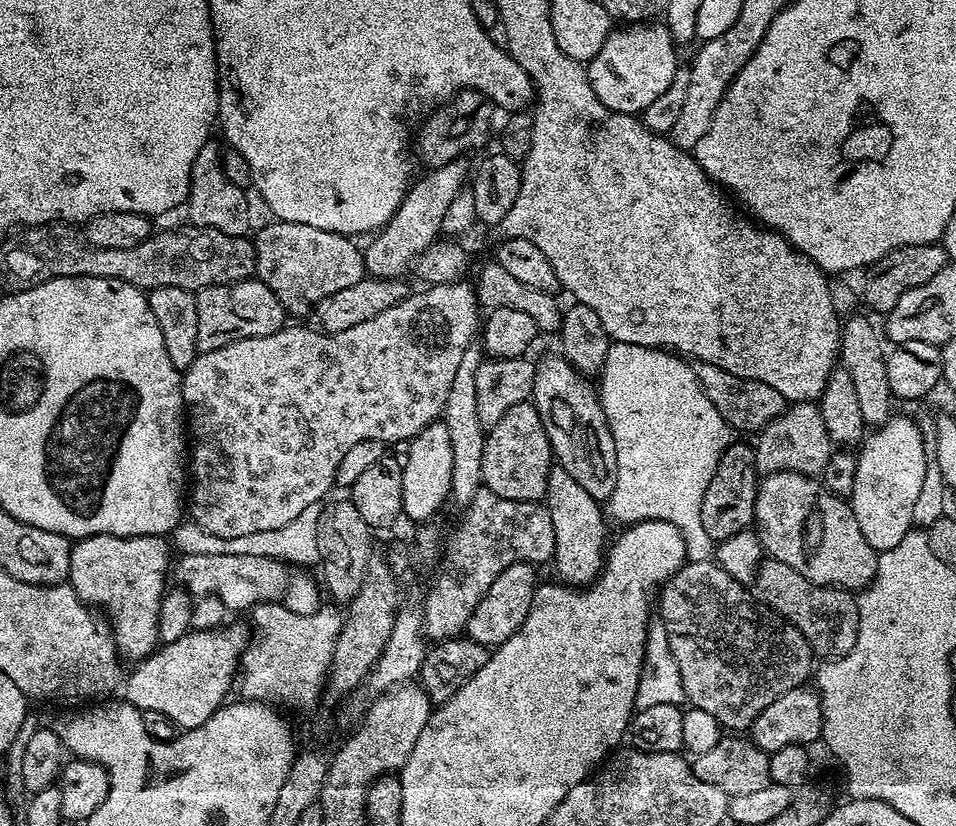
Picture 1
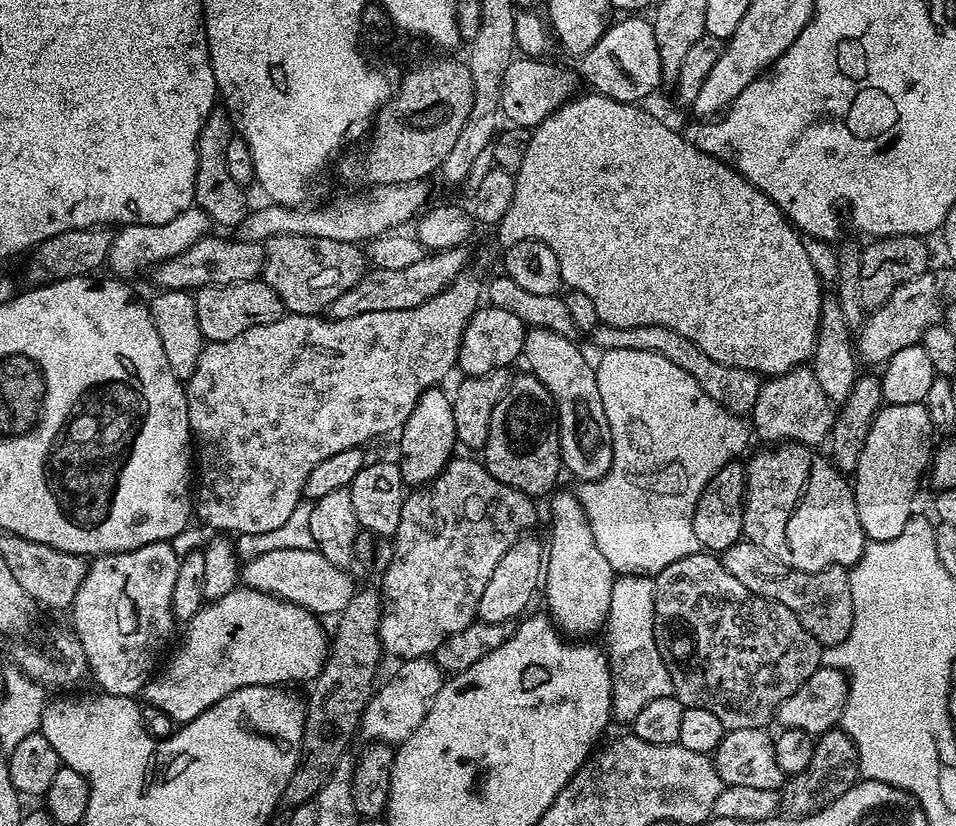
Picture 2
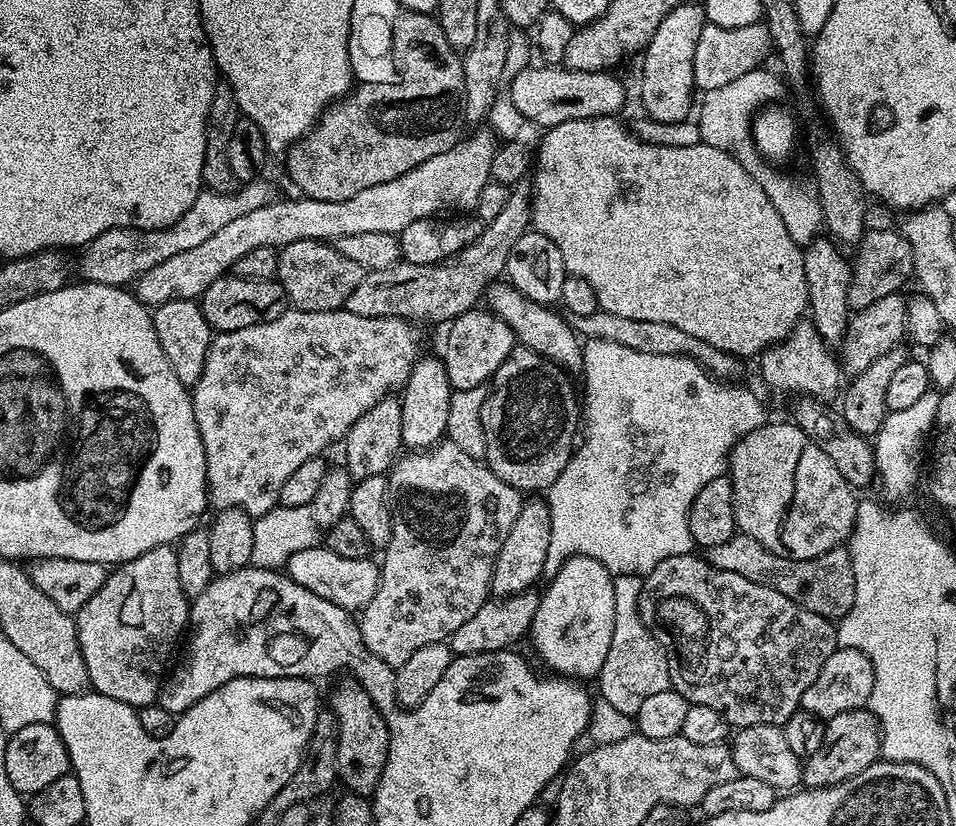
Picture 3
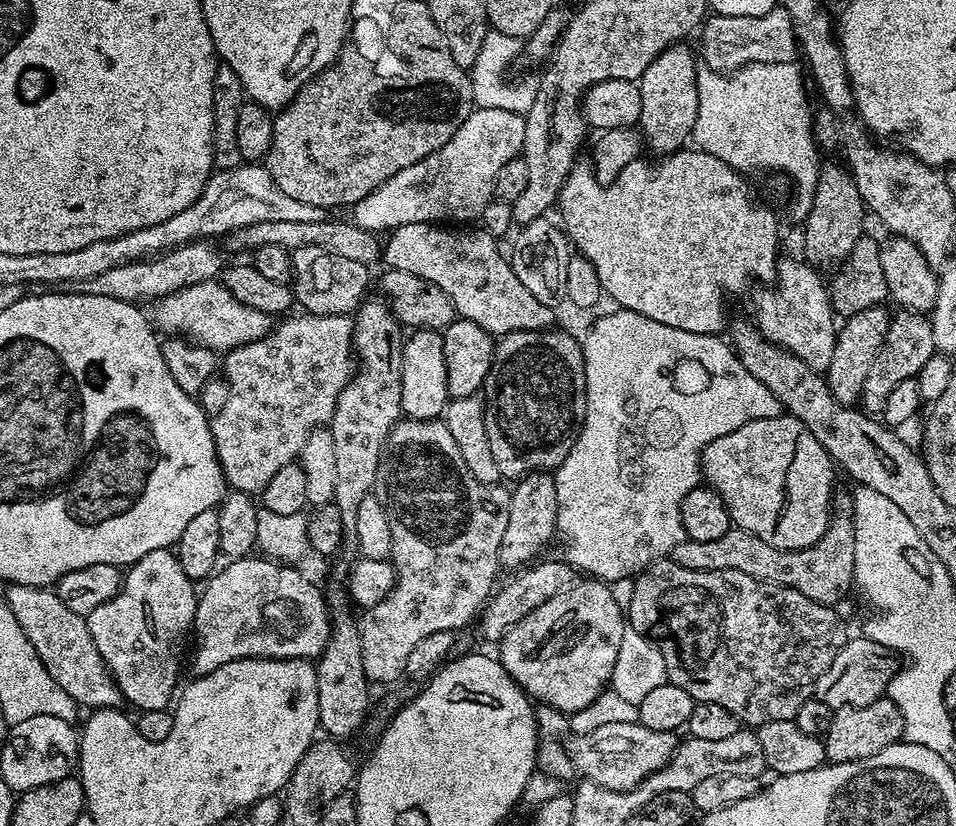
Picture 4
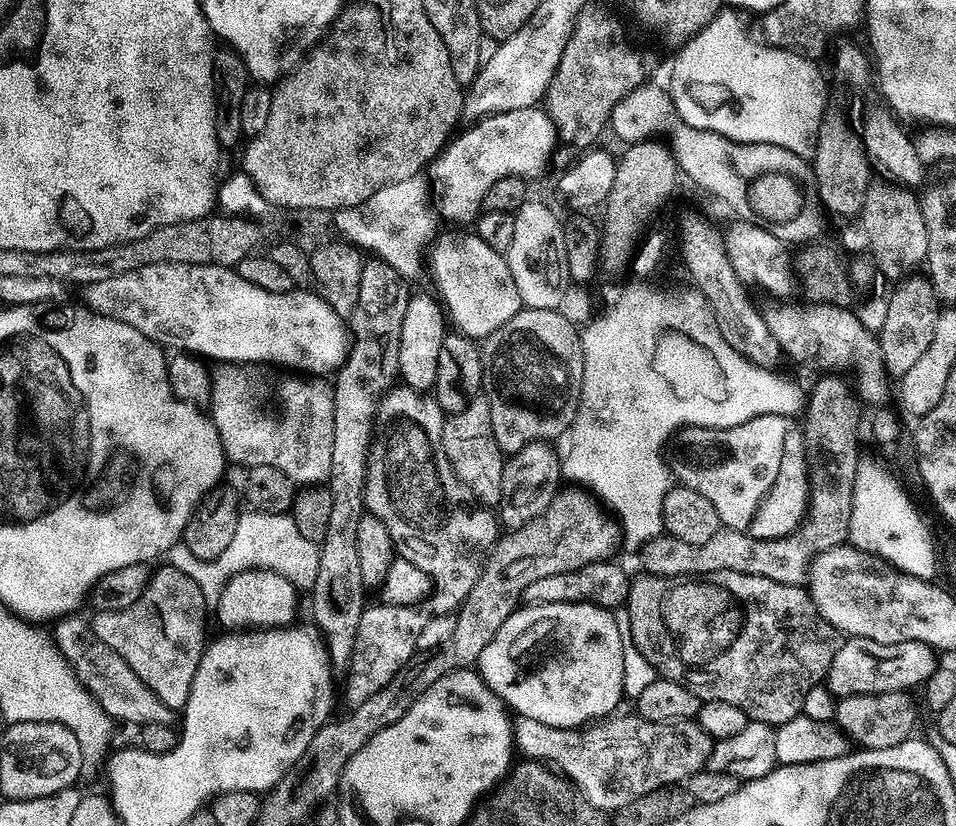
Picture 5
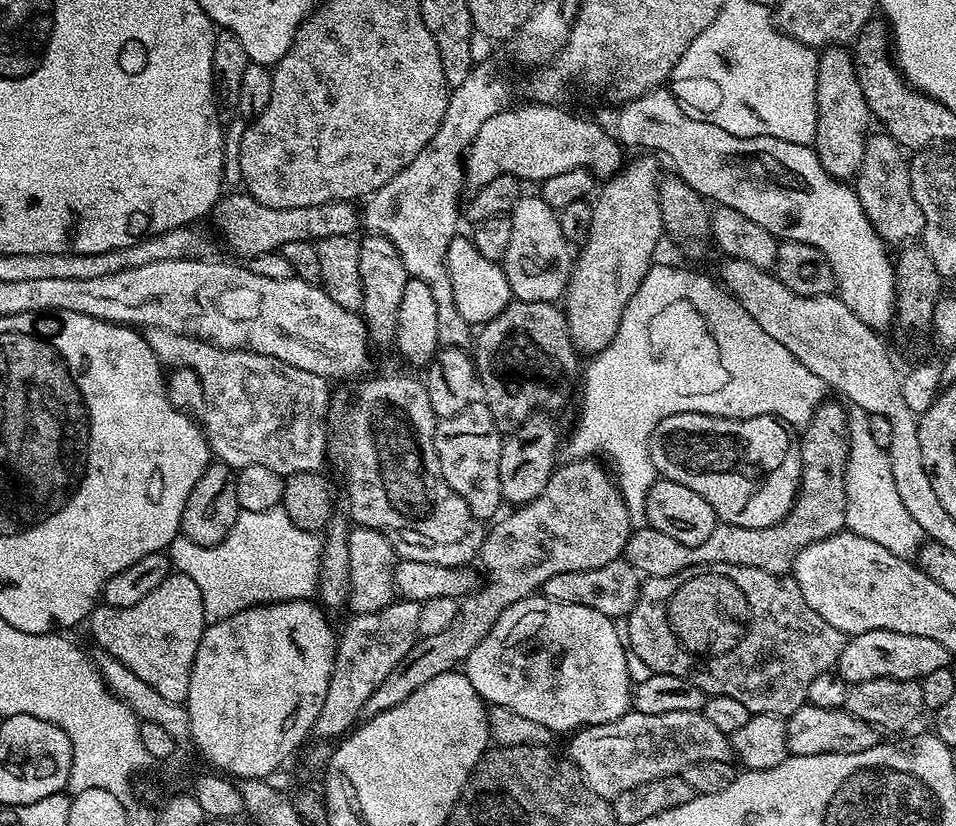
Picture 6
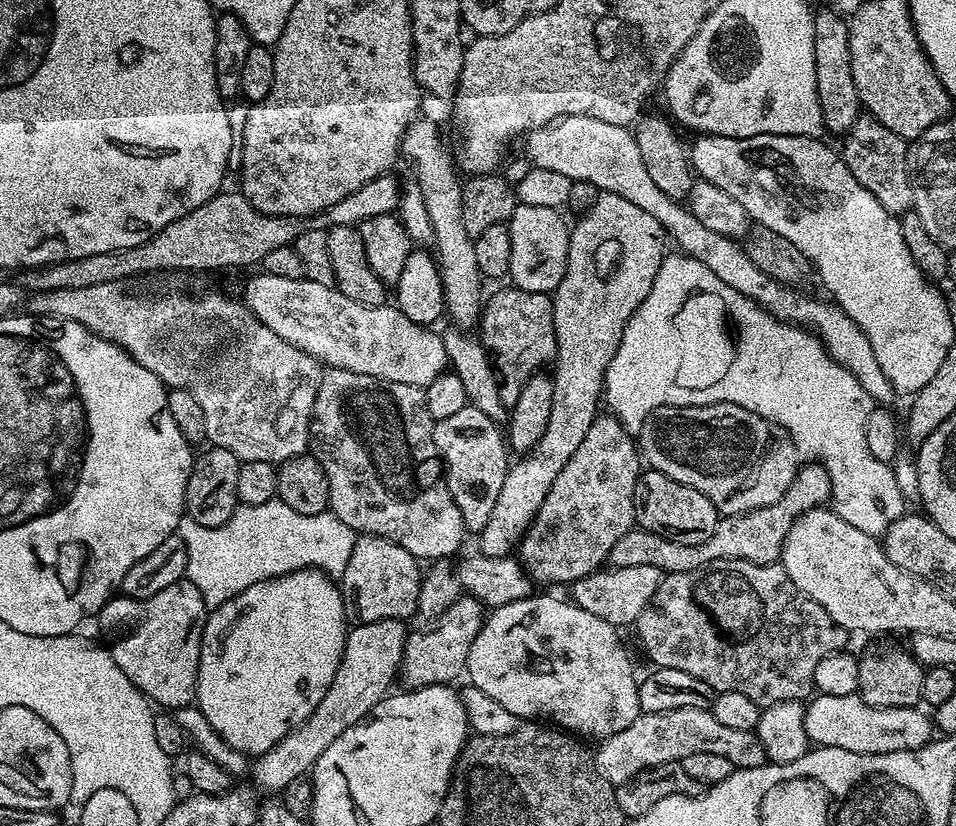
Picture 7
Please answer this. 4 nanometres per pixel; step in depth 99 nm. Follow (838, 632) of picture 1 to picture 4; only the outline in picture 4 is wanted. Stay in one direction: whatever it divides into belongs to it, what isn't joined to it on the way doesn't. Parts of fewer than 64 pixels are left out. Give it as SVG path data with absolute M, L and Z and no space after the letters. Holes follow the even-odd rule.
M837 491L830 505L834 515L828 521L828 529L814 546L802 550L782 550L762 542L754 534L735 526L729 527L722 538L714 542L698 542L684 539L674 546L670 558L686 570L738 570L750 574L755 580L765 580L767 584L781 584L814 598L819 604L835 605L854 580L854 522L852 521L853 493Z

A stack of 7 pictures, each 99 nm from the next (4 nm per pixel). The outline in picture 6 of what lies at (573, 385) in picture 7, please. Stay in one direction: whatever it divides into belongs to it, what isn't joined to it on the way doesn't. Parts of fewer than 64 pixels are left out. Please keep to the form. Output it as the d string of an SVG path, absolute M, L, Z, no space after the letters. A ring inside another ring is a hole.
M652 154L637 156L640 156L637 160L629 159L621 171L603 181L604 189L592 204L594 222L590 222L590 234L575 257L572 278L568 281L568 290L562 297L562 311L568 320L570 338L574 342L577 353L580 354L585 354L584 352L595 354L610 346L614 334L618 334L622 314L630 298L634 298L638 286L642 286L649 268L654 263L652 255L655 254L660 240L662 241L664 223L658 206L656 189L662 179L660 164L656 161L659 159Z

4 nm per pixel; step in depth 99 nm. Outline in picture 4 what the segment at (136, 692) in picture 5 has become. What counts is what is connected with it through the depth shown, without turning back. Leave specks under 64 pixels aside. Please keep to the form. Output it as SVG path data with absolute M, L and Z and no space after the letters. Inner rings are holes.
M8 584L6 595L10 610L14 610L14 618L18 622L18 626L22 626L22 634L26 634L26 638L30 638L30 646L34 646L34 650L46 666L50 678L54 678L54 682L58 682L58 686L62 686L62 690L66 690L68 697L77 706L84 707L85 704L88 710L119 709L121 707L120 687L109 672L102 654L98 654L98 646L94 646L94 638L90 638L88 621L85 617L74 614L74 610L70 610L70 606L66 606L66 602L62 602L62 598L58 598L55 591L48 588L27 588L21 584Z

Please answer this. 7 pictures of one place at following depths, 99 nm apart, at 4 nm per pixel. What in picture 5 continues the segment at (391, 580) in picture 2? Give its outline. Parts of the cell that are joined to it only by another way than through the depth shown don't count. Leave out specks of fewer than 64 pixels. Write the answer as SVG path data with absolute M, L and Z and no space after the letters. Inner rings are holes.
M393 386L381 398L376 410L378 427L374 439L368 447L368 465L366 466L366 482L364 483L364 506L367 515L378 518L390 530L392 547L396 549L399 559L414 562L418 570L426 570L426 574L434 582L431 596L426 607L394 608L391 606L365 607L362 618L358 622L358 632L354 638L354 650L348 659L348 667L344 680L345 709L351 710L362 706L370 694L378 694L398 670L407 668L408 661L417 655L416 639L422 634L422 626L432 614L452 614L460 607L461 602L474 590L474 582L484 569L484 562L489 552L496 546L498 539L498 516L491 507L477 504L470 490L456 477L456 471L446 458L446 450L442 442L446 414L438 406L431 395L415 392L407 386Z

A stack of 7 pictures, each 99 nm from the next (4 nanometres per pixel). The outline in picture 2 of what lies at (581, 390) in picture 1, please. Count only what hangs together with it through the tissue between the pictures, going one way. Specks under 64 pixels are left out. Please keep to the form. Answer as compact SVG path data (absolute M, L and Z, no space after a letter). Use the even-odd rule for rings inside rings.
M531 328L525 331L522 358L531 375L542 382L555 398L556 415L559 422L559 446L561 465L581 483L603 478L612 465L612 435L610 422L606 422L606 410L602 410L602 398L598 391L595 365L585 358L573 339L563 338L545 328Z

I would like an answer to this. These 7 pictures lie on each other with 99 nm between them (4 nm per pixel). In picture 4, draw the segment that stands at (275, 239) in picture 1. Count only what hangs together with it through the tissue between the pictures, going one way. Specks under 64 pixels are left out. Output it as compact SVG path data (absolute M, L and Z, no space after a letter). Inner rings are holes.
M307 244L292 252L292 294L297 305L301 304L305 313L313 316L346 316L355 313L365 299L364 291L368 288L369 265L354 262L350 258L338 258L317 244Z

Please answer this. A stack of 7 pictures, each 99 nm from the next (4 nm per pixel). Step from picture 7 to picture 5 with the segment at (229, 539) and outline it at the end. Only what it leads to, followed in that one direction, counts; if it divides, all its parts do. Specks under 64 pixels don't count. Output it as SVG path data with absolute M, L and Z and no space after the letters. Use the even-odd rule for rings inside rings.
M255 510L245 511L241 515L238 530L234 530L234 538L230 546L226 546L226 550L222 550L218 558L213 560L194 558L194 554L190 554L190 546L186 546L183 542L175 544L166 554L167 563L171 567L182 570L182 574L198 582L198 590L202 590L202 598L208 606L218 604L219 596L232 576L256 568L281 575L297 590L303 588L311 590L314 586L314 578L318 574L319 557L318 544L301 535L290 514L266 514Z

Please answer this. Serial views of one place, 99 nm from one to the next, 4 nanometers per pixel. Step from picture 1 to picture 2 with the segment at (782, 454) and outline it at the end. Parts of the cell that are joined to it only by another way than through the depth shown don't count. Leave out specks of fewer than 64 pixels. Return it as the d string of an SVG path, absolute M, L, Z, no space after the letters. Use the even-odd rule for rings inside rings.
M801 366L785 376L774 376L761 383L758 402L750 413L750 428L755 439L757 436L765 440L763 443L768 446L785 442L820 446L832 434L833 419L833 409L822 386L818 386L818 378L814 378L811 367Z

